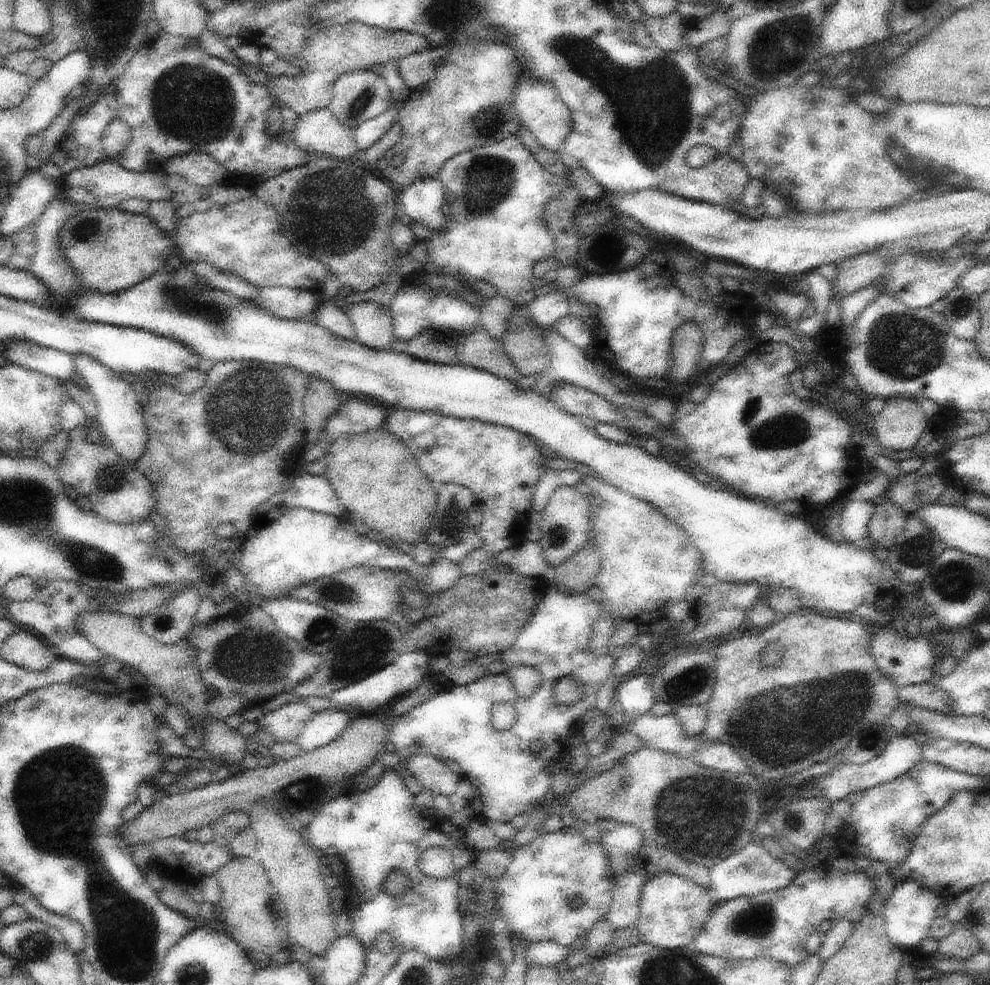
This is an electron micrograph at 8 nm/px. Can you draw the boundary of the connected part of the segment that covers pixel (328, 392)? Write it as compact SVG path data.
M308 377L308 394L306 394L304 403L306 440L308 442L316 442L320 438L320 434L326 428L328 418L338 412L342 402L344 402L343 395L328 380Z

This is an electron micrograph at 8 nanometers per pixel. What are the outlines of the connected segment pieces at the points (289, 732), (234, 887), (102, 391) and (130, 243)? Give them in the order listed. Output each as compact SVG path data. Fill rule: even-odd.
M305 701L285 704L275 711L268 711L257 725L269 733L277 742L296 741L312 718L314 709Z
M233 856L226 866L222 866L213 875L222 890L222 898L216 905L218 920L226 924L227 933L246 953L263 952L268 956L274 956L280 950L291 948L295 940L289 933L286 907L261 861Z
M76 354L74 360L76 360L79 374L83 376L88 390L94 395L98 408L96 425L109 441L109 445L122 458L126 458L132 466L136 466L138 460L142 458L142 454L146 452L149 439L148 428L143 417L145 405L138 404L132 385L116 374L116 371L100 364L98 360L94 360L86 354Z
M83 207L58 232L60 248L76 278L85 287L106 294L124 292L164 268L172 241L147 214L134 214L119 207Z

